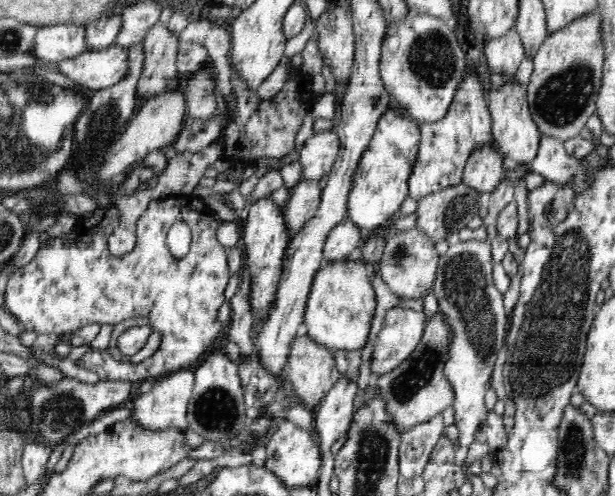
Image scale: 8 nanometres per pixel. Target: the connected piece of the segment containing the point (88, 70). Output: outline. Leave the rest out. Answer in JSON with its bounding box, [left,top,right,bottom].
[59,45,128,91]

